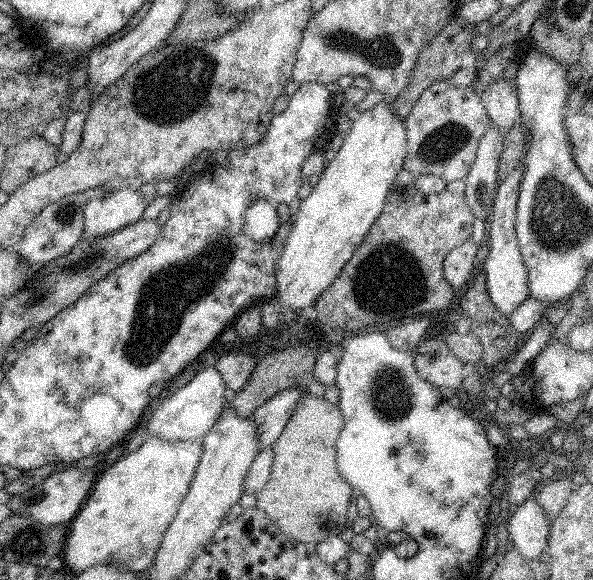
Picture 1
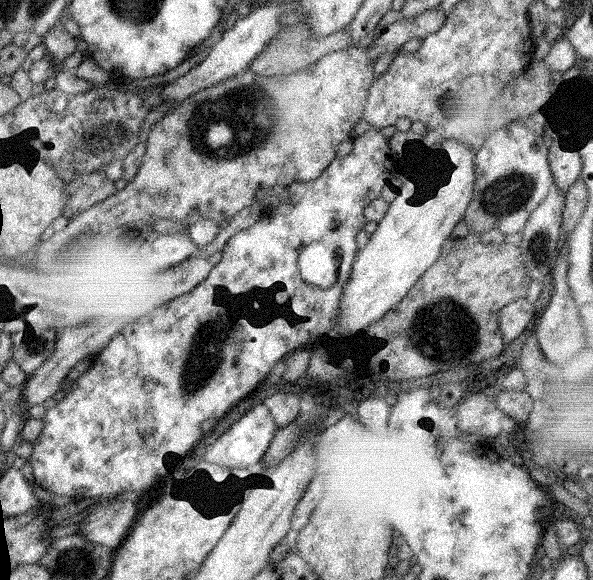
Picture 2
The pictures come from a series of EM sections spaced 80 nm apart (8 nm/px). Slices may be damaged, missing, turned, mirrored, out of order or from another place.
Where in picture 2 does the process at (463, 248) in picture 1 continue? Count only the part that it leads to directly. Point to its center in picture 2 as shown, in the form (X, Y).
(514, 318)

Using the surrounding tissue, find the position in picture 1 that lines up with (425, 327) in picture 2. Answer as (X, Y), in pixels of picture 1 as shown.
(374, 281)

